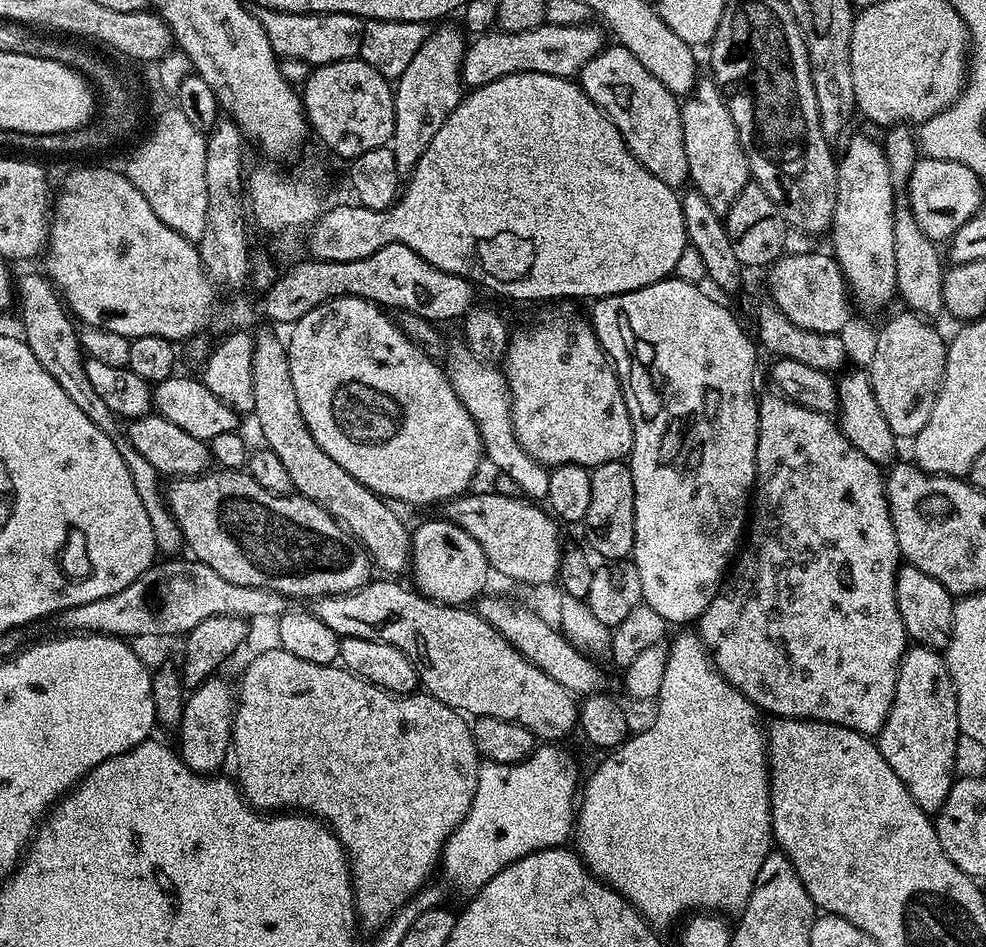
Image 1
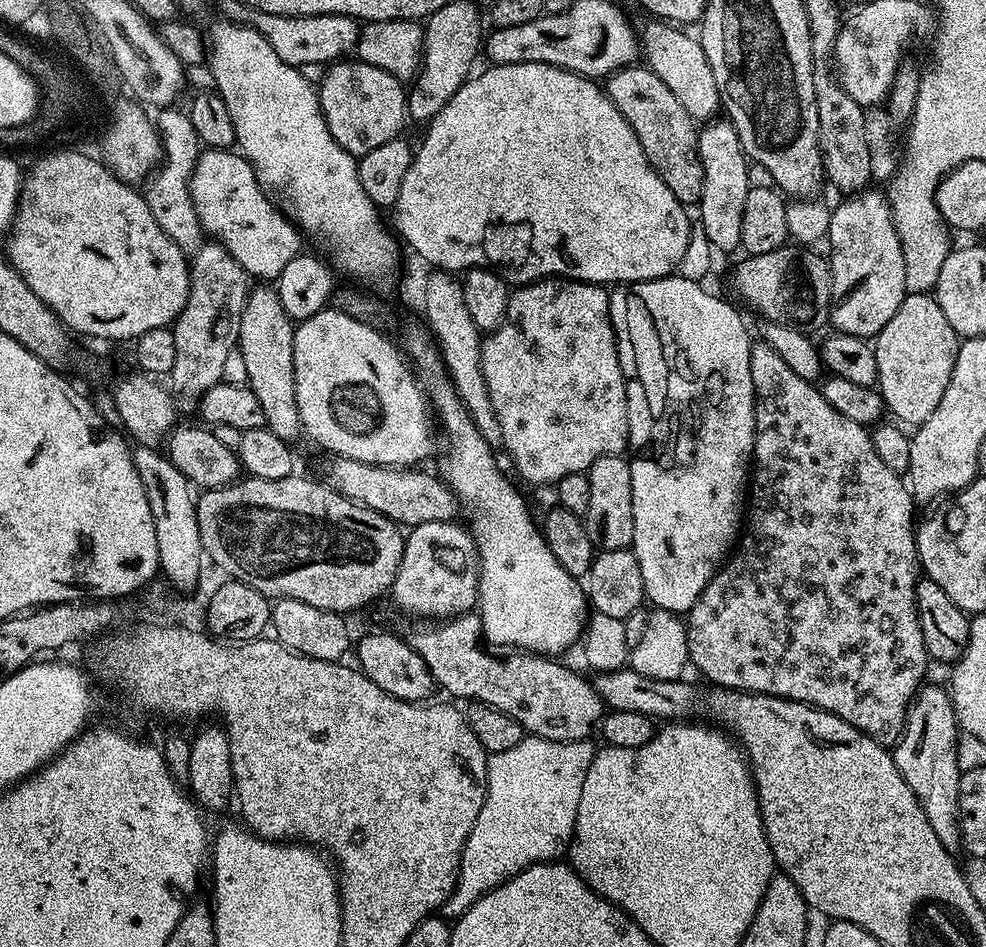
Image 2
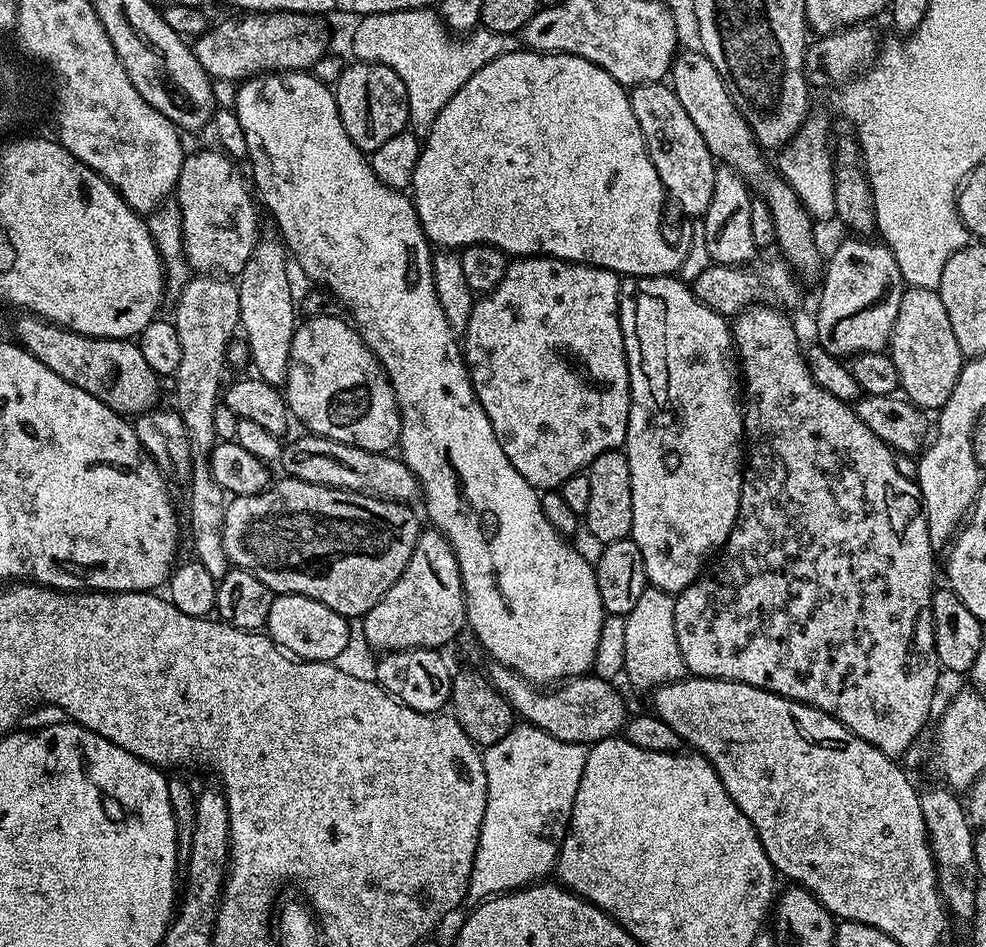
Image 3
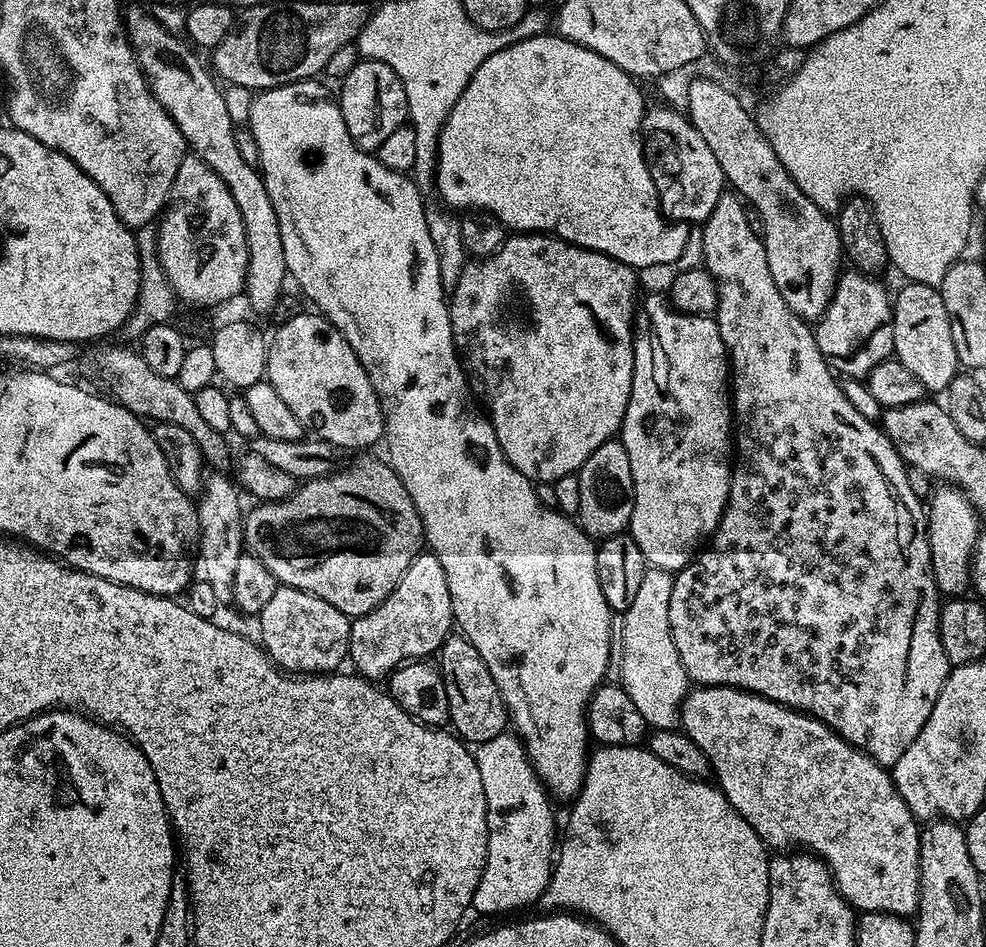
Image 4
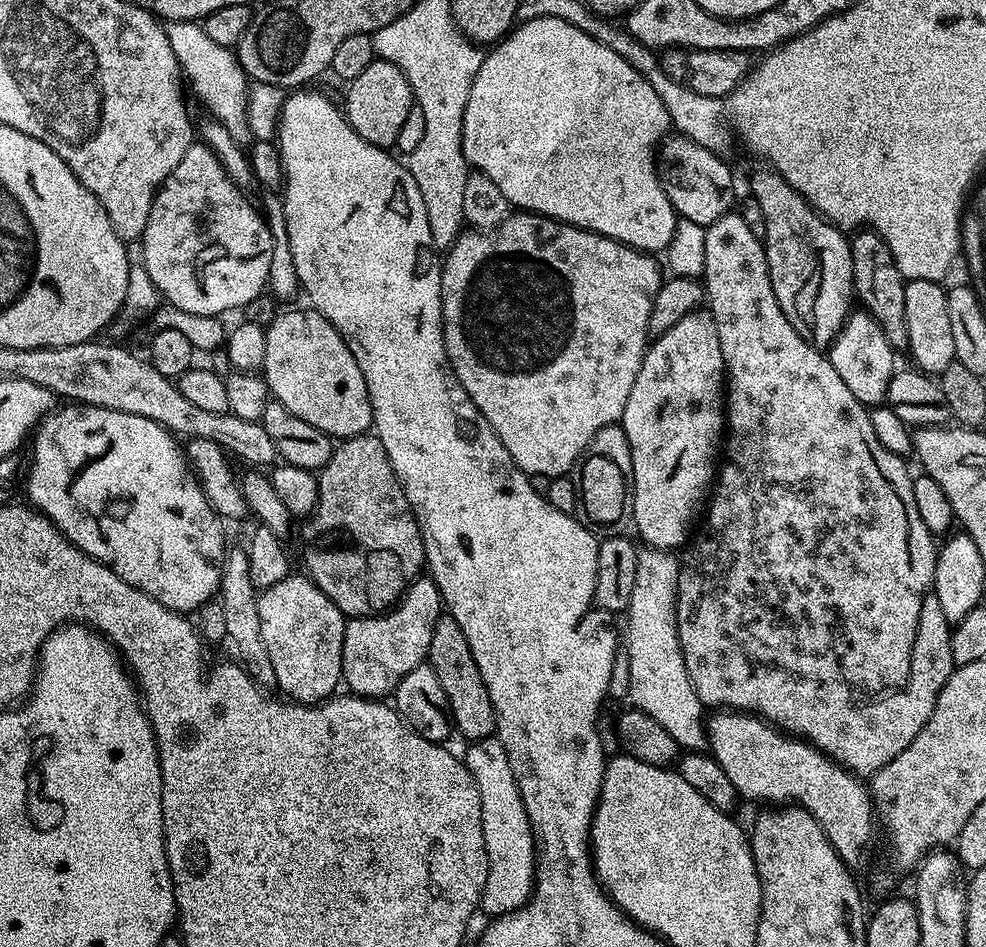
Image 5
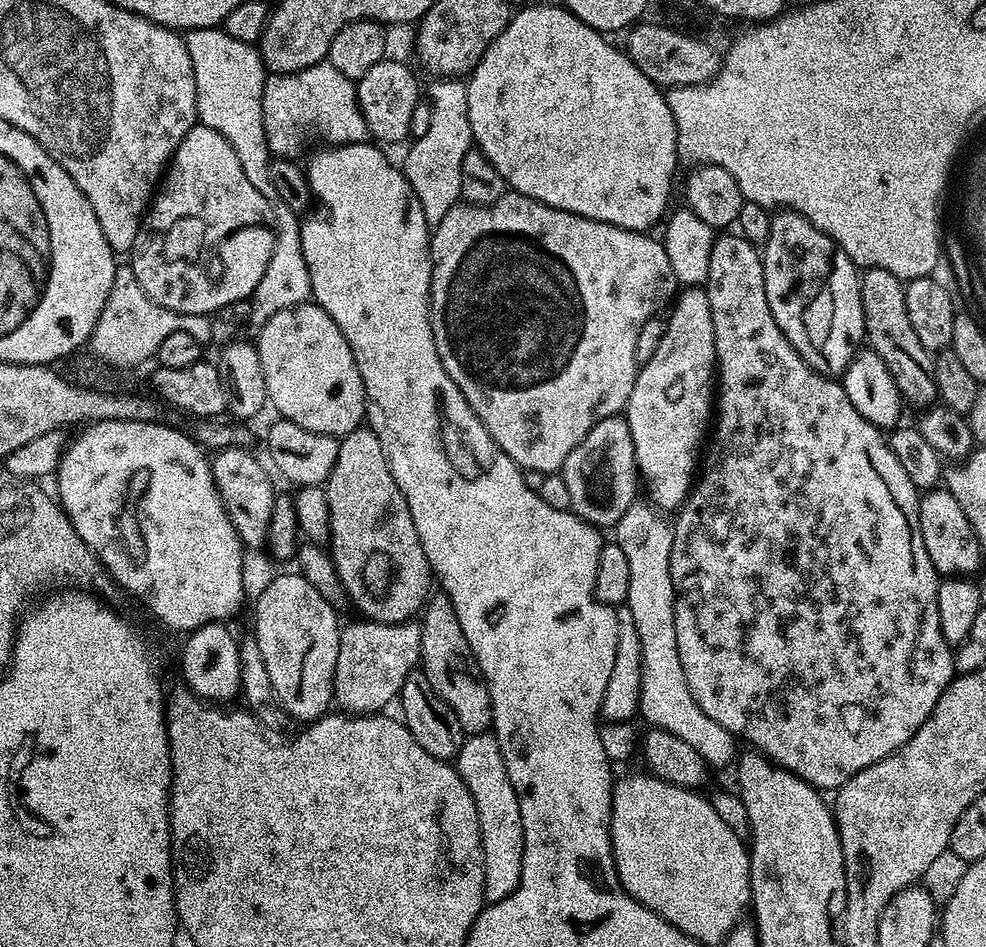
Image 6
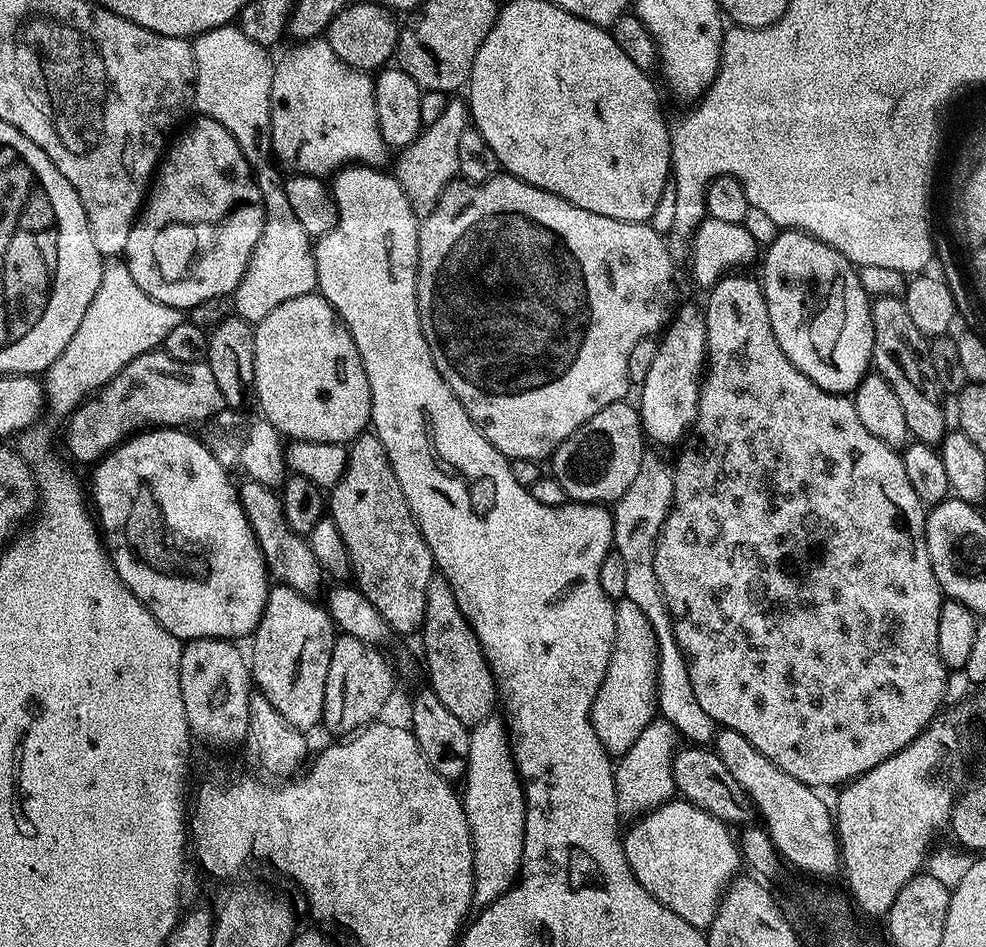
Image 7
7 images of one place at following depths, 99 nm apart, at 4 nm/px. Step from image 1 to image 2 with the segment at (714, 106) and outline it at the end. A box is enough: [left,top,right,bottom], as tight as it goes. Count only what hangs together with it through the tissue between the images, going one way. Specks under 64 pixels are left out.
[696,118,750,252]

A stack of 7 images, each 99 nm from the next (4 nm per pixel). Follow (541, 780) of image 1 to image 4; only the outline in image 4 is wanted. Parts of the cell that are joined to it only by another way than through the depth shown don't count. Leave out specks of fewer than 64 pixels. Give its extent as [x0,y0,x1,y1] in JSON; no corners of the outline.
[471,730,558,916]

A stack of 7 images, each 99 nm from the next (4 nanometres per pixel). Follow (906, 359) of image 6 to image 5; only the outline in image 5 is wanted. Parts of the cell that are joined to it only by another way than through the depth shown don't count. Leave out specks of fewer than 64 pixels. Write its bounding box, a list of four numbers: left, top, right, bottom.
[851,230,908,350]

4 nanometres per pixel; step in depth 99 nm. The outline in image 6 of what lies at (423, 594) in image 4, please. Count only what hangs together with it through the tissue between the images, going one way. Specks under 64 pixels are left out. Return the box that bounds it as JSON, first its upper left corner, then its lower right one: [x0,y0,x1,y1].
[332,618,422,714]

